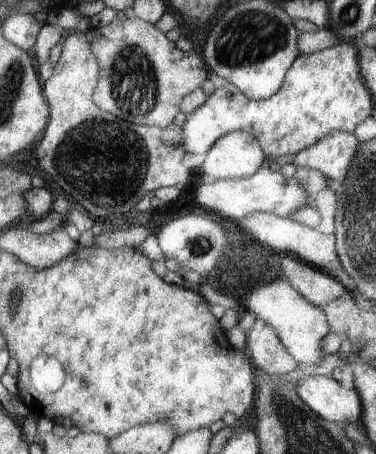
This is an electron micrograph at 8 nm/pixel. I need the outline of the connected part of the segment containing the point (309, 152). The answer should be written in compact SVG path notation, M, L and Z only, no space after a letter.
M330 131L324 135L322 141L294 155L292 165L296 169L318 171L326 179L336 179L342 183L348 175L350 163L358 149L360 149L360 141L354 135Z

